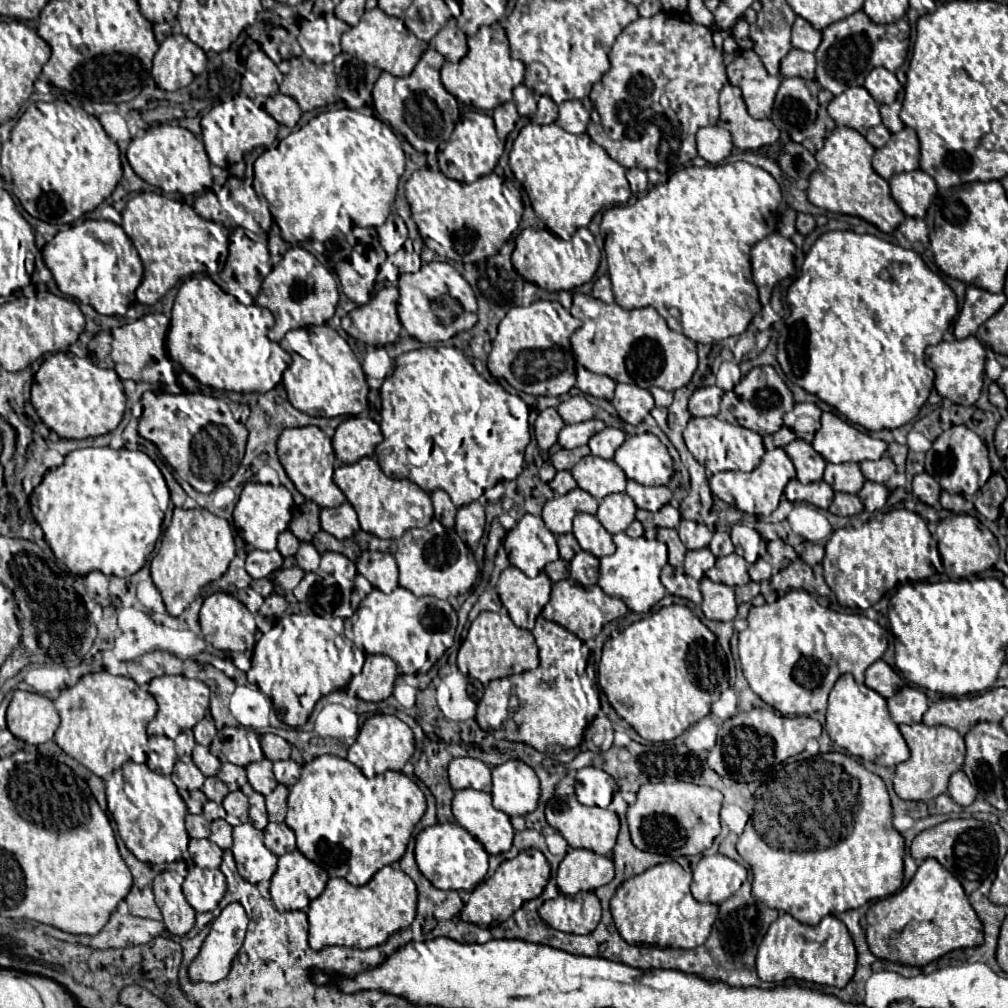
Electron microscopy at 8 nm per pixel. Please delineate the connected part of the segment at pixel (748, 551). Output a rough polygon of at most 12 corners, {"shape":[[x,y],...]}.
{"shape":[[743,524],[731,528],[735,550],[753,564],[767,553],[757,530]]}

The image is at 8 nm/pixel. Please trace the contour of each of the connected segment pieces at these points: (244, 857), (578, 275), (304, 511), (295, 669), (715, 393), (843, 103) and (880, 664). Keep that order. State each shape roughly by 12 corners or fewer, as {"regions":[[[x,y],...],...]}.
{"regions":[[[251,824],[233,828],[237,872],[251,884],[271,880],[277,856]],[[525,228],[511,260],[549,292],[589,282],[601,250],[579,228],[565,242]],[[311,500],[293,510],[289,530],[311,542],[321,530],[319,506]],[[291,614],[255,644],[247,681],[287,726],[353,678],[344,619]],[[697,388],[689,400],[693,416],[717,416],[723,390]],[[847,88],[827,110],[837,126],[865,134],[881,124],[865,88]],[[887,662],[867,668],[865,684],[891,698],[903,680]]]}

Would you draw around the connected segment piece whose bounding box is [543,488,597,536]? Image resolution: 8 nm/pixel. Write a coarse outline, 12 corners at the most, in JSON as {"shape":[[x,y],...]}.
{"shape":[[573,488],[543,506],[553,534],[571,532],[575,514],[597,514],[597,500]]}

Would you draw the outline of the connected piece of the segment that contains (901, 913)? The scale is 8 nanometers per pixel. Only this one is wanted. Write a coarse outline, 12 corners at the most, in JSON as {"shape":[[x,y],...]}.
{"shape":[[935,858],[871,904],[873,956],[927,966],[983,944],[961,882]]}

